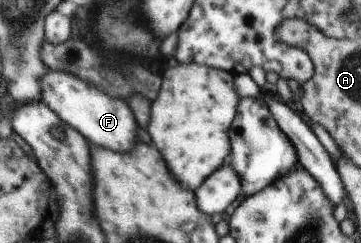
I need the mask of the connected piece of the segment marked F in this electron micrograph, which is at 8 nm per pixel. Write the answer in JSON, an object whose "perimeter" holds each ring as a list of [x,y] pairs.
{"perimeter":[[[47,69],[41,77],[42,97],[49,109],[58,114],[62,122],[68,123],[78,133],[90,139],[90,143],[102,145],[114,151],[130,151],[136,139],[136,121],[130,107],[121,98],[110,96],[92,82],[86,82],[65,70]]]}

